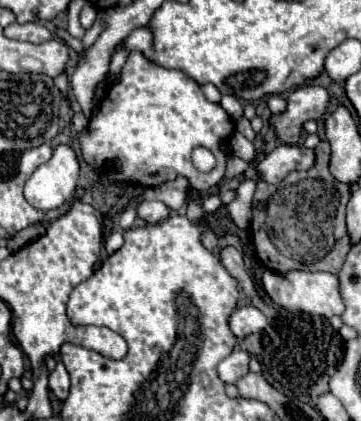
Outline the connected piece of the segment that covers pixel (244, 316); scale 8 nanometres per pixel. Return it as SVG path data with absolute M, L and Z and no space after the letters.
M242 306L232 312L230 316L230 330L232 334L242 340L248 334L262 332L266 326L266 316L256 308L256 306Z

